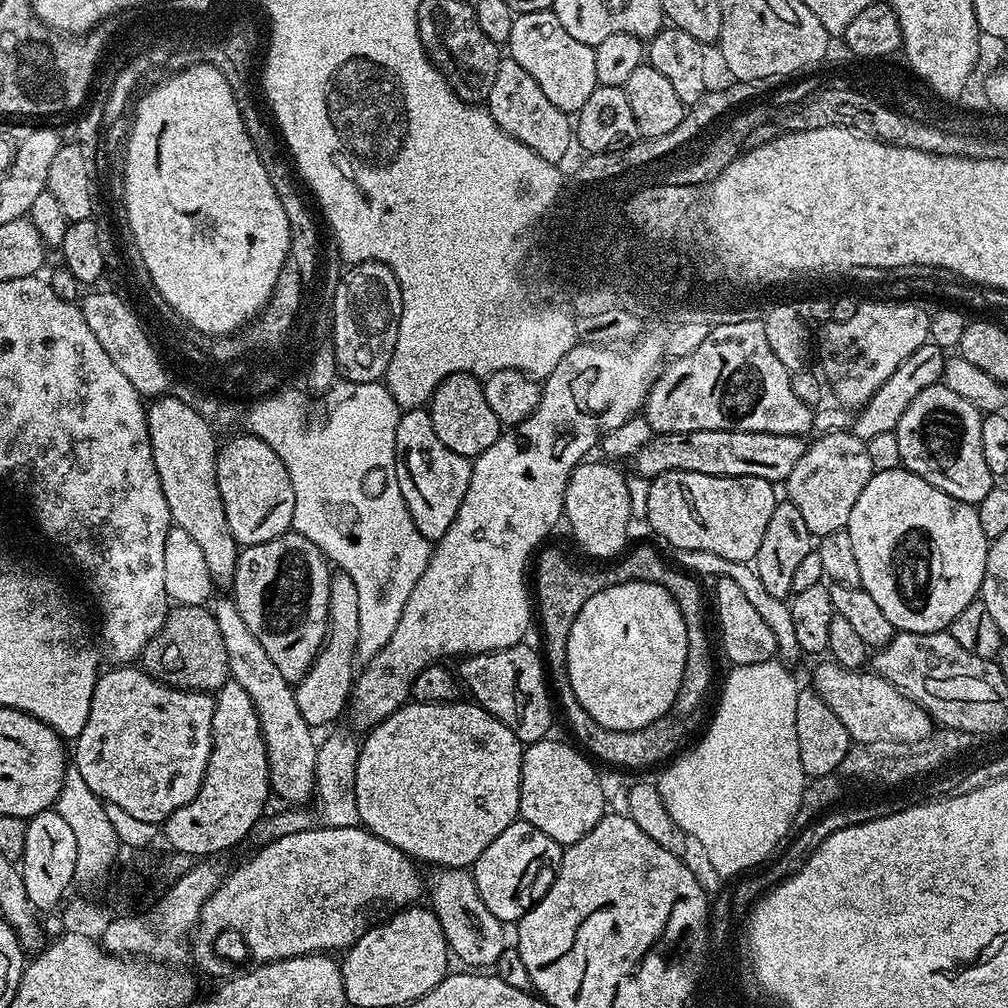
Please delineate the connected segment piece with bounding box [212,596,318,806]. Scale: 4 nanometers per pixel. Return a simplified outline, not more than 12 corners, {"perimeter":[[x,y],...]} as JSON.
{"perimeter":[[231,597],[212,613],[229,677],[250,694],[268,782],[313,799],[318,745],[293,685]]}

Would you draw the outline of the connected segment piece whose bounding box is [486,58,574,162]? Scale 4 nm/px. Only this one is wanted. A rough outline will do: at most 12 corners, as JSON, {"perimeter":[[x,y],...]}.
{"perimeter":[[511,58],[486,107],[544,160],[574,148],[569,113]]}

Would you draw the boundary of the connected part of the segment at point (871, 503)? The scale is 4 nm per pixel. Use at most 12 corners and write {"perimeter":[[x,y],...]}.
{"perimeter":[[873,471],[846,531],[893,629],[951,629],[980,596],[975,507]]}

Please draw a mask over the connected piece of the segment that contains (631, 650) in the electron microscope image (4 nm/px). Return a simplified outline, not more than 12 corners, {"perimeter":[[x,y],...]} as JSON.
{"perimeter":[[654,582],[610,586],[566,646],[582,710],[615,732],[670,711],[686,622]]}

